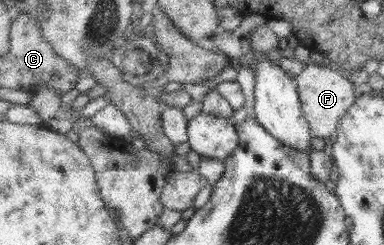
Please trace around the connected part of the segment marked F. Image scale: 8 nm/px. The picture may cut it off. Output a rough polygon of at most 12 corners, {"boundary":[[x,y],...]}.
{"boundary":[[329,63],[296,78],[314,137],[337,133],[356,82]]}

